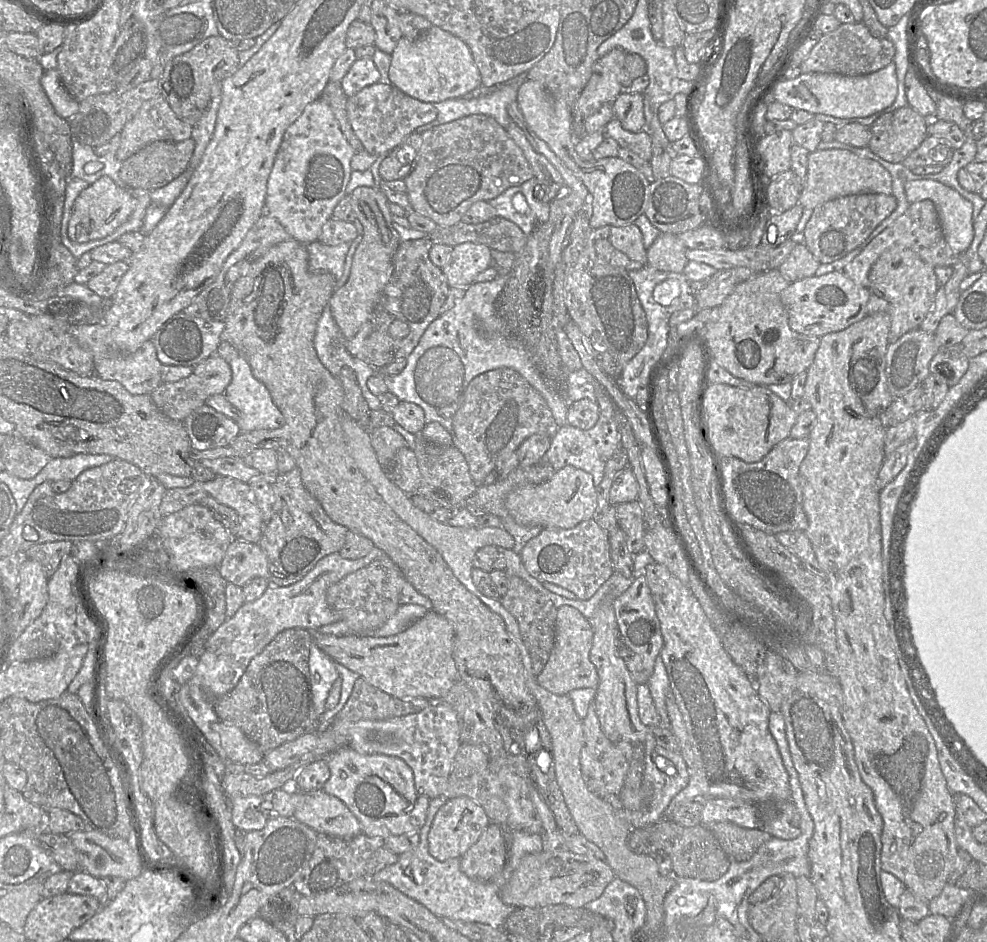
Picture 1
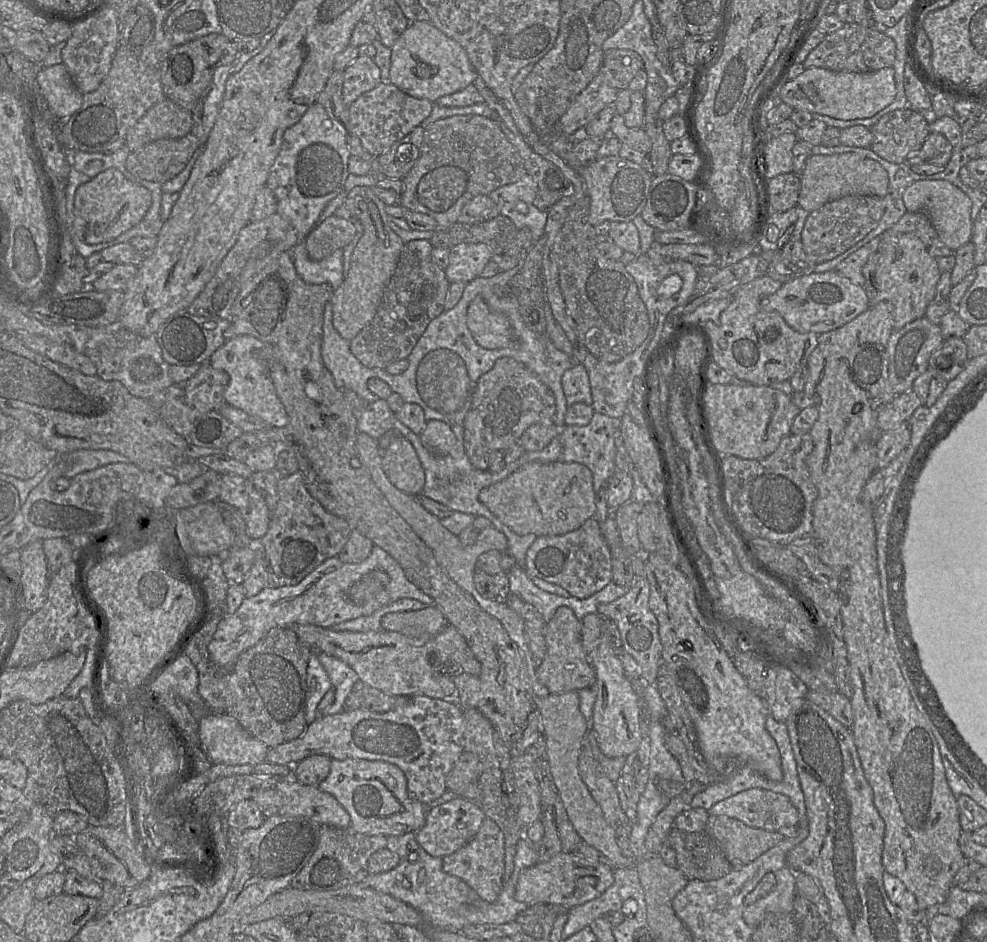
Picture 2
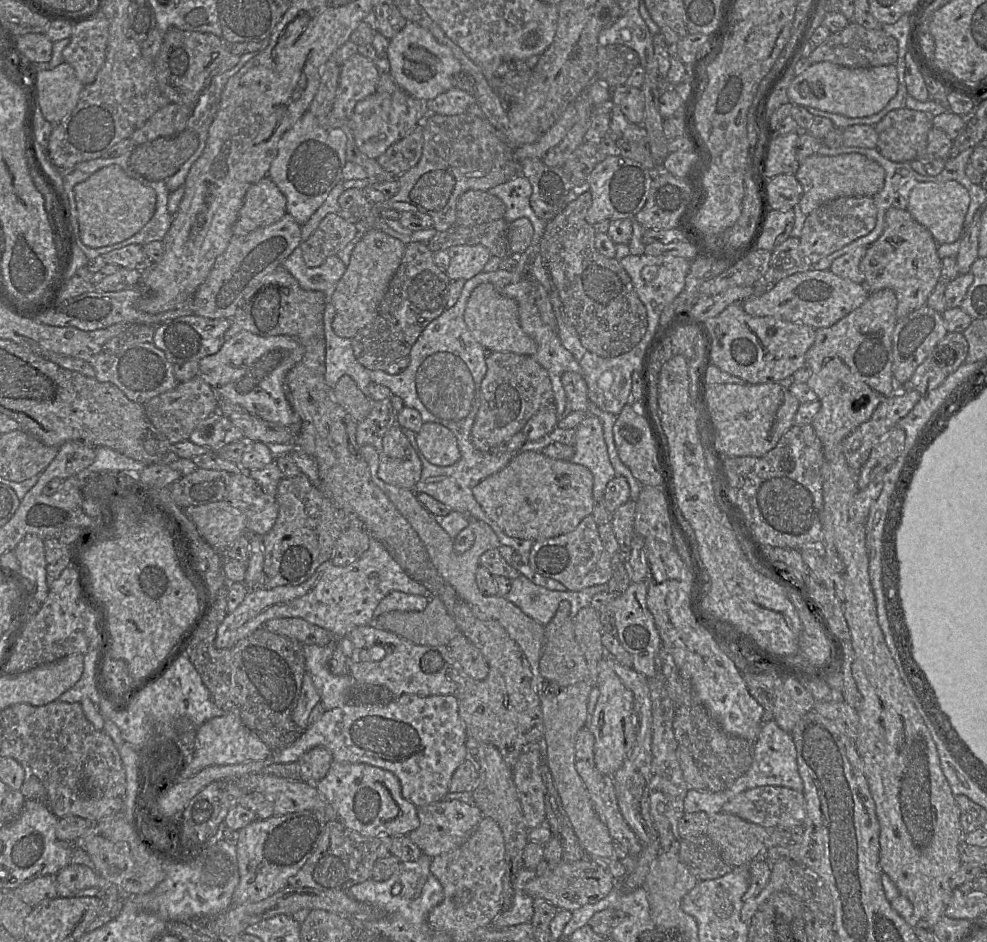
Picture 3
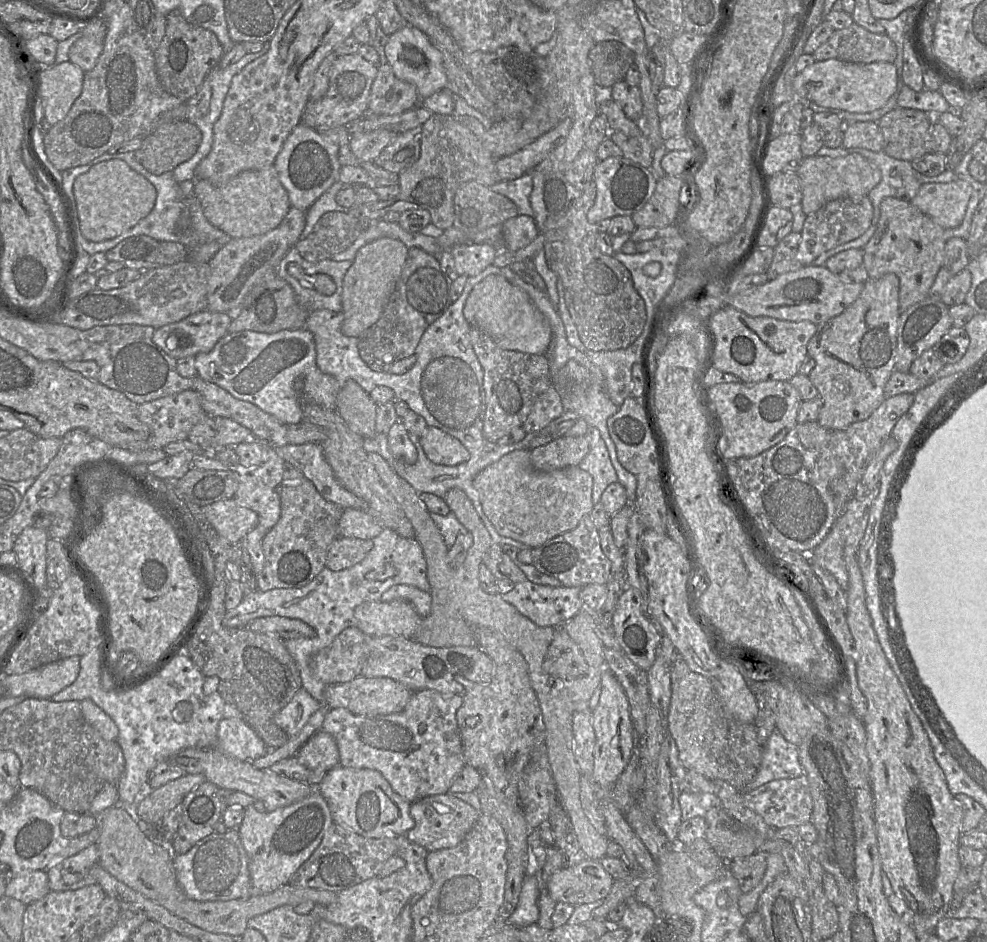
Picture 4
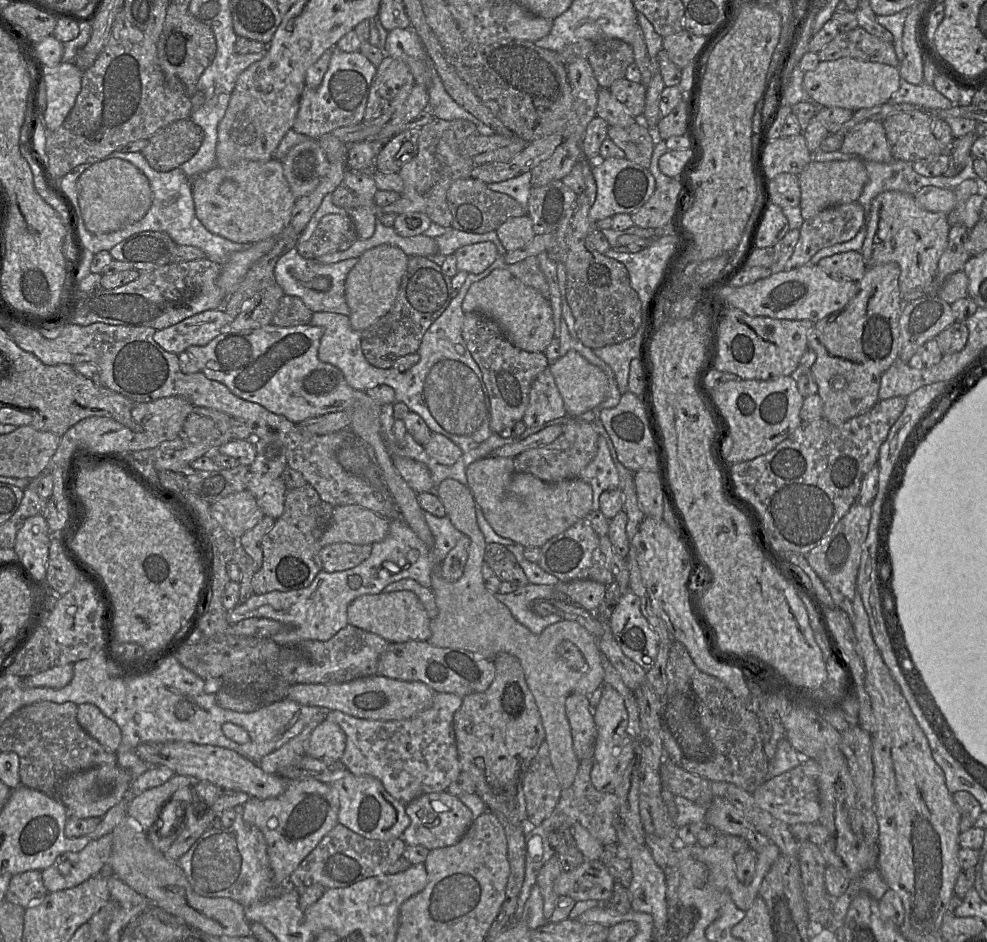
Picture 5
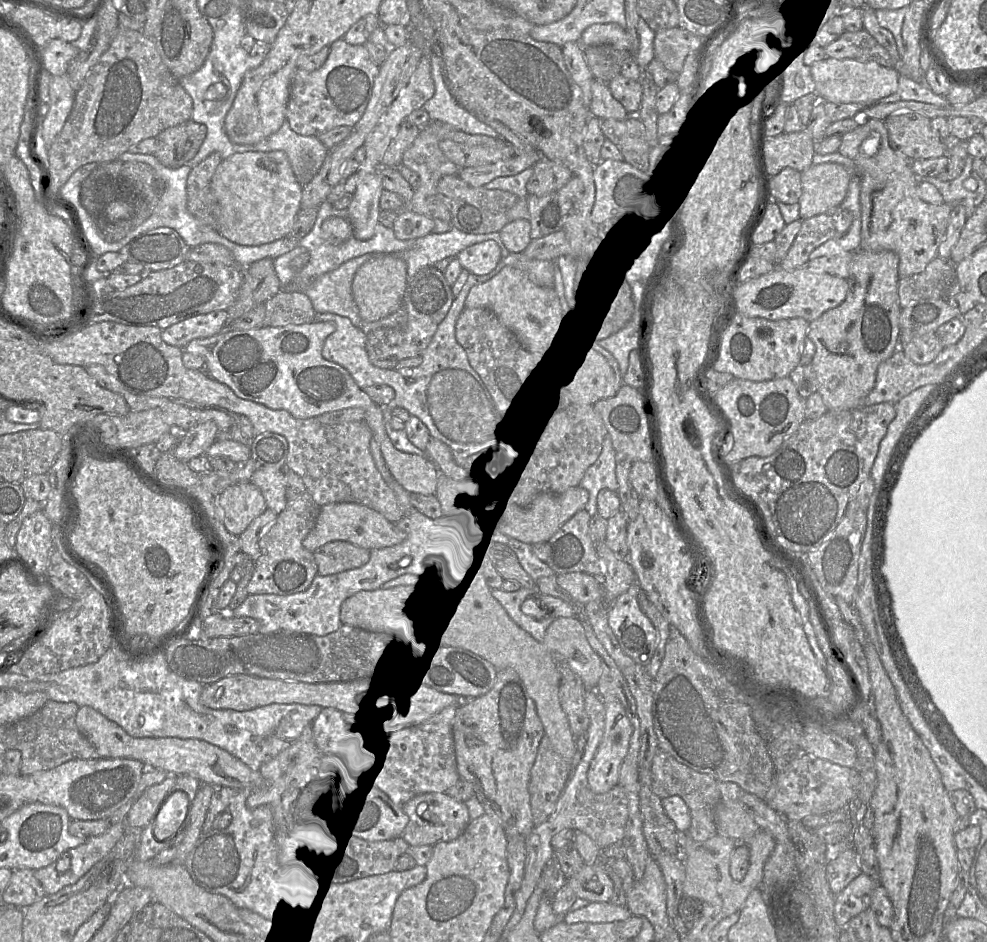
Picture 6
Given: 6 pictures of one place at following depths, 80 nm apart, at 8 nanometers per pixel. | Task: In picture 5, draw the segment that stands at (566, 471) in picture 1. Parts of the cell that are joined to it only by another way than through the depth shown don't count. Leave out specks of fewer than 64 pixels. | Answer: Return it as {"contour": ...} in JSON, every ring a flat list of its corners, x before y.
{"contour":[[488,456,467,468,468,487,494,531,526,547,542,547,592,512,590,484,573,478,548,483,528,473,514,471,514,458]]}

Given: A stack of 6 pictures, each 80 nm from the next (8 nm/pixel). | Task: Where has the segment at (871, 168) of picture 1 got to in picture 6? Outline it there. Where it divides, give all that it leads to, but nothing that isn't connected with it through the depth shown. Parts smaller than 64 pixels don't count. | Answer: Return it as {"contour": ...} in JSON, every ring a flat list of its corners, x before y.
{"contour":[[837,163,812,164,802,172,800,220,839,207,846,197,851,177,850,172]]}

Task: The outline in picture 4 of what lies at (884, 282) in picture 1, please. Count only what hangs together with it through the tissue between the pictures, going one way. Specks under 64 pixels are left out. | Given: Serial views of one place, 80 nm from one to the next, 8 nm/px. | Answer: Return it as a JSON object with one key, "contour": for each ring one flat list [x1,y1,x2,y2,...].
{"contour":[[886,197,880,204,875,232,863,247,863,264,868,278,894,273,899,279,899,309,906,310,929,294,939,269,944,265,944,230,910,201]]}

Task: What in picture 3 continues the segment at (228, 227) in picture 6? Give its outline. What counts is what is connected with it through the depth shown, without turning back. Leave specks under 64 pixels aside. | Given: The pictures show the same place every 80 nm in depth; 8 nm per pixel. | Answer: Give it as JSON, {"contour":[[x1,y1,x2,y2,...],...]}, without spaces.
{"contour":[[269,176,250,186,239,217,233,227,234,236,243,236,257,228,279,221,286,211,286,198]]}

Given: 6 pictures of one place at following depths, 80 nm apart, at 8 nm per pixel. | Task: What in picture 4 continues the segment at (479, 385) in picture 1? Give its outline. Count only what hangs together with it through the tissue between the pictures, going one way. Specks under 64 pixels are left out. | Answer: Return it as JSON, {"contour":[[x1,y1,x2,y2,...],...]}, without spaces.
{"contour":[[470,328,470,341,483,368,486,408,483,419,483,436,497,443,517,426,522,426,537,398,553,385,548,357,497,346,491,337,476,328]]}

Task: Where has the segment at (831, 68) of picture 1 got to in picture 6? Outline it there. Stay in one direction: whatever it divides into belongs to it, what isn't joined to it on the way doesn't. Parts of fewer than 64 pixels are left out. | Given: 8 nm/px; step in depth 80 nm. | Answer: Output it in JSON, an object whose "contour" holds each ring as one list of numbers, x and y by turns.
{"contour":[[865,29,845,32,841,38,821,51,823,60,855,59,861,62,876,62,884,67,894,67,894,60,889,52]]}

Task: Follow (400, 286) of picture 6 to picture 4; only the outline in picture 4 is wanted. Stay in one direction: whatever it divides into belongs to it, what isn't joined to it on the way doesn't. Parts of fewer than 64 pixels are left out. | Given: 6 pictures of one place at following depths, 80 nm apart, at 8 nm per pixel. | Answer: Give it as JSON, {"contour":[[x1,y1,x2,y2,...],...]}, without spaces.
{"contour":[[388,237,378,238,358,250,351,267,344,276,342,285,342,313,344,320,341,331,345,336,359,337,380,318,395,290,407,260,408,251,409,248,403,242]]}

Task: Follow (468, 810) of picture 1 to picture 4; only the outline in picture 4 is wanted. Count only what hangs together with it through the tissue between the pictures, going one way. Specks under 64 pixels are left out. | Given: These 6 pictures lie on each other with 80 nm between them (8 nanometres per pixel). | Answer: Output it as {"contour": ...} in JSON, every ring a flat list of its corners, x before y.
{"contour":[[451,793,428,796,417,800,411,803,409,812,415,821,415,826,405,834,405,837,408,841,422,846,428,852,457,846,481,814]]}

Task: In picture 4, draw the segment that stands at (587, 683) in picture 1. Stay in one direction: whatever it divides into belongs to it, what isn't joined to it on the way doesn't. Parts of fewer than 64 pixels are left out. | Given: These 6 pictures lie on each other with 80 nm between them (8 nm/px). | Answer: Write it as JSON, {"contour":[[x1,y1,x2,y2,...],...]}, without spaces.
{"contour":[[563,626,555,627,553,640,544,658,543,671,553,678,574,680,588,671,586,659]]}

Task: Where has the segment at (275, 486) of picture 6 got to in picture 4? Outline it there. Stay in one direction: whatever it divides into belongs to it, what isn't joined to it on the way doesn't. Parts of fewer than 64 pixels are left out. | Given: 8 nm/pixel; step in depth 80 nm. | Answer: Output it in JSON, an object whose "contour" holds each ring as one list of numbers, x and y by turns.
{"contour":[[243,471,234,499,242,506,258,514,259,523,266,530,272,529,281,516,281,500,278,489,263,484,249,471]]}

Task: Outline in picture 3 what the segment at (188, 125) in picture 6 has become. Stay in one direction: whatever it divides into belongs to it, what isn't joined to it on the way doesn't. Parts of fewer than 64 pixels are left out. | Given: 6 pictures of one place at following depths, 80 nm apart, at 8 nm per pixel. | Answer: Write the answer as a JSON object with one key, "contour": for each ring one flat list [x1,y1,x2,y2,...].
{"contour":[[186,128,173,137,160,137,138,145,129,165,151,181,166,181,194,154,199,146,198,133]]}

